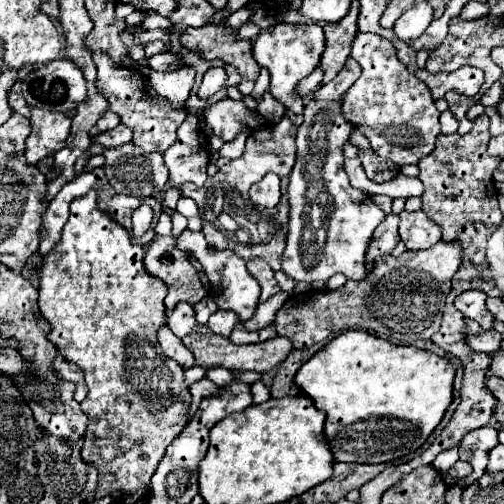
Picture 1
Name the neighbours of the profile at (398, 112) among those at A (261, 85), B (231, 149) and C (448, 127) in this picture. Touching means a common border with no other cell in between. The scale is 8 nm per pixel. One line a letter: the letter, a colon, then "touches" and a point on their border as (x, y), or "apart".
A: apart
B: apart
C: touches (439, 122)

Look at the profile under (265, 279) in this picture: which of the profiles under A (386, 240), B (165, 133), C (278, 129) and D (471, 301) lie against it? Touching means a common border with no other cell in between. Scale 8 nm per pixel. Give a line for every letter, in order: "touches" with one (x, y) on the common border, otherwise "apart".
A: apart
B: apart
C: touches (262, 261)
D: apart

